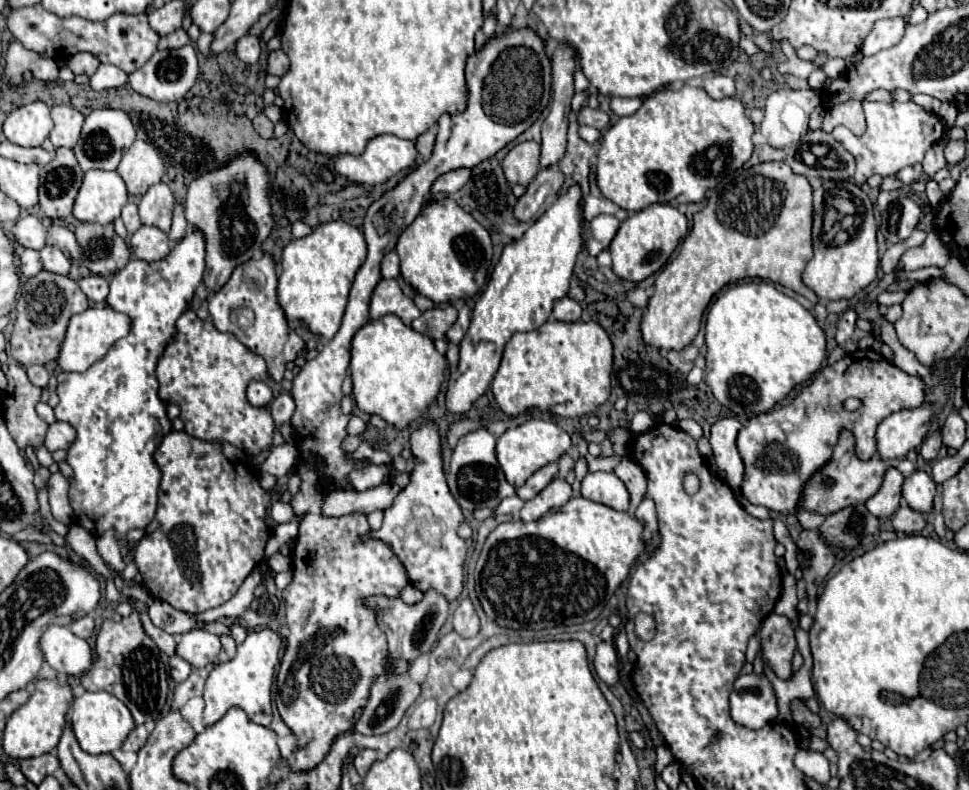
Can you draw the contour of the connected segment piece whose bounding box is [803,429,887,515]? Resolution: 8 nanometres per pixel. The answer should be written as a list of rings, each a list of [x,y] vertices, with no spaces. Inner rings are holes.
[[[841,429],[839,441],[833,449],[833,459],[825,467],[821,467],[811,477],[811,481],[805,485],[803,507],[809,511],[815,511],[815,513],[821,513],[821,515],[831,515],[849,505],[865,503],[869,497],[873,497],[879,491],[885,471],[887,471],[887,463],[881,457],[871,457],[869,461],[857,459],[853,433],[847,429]]]

